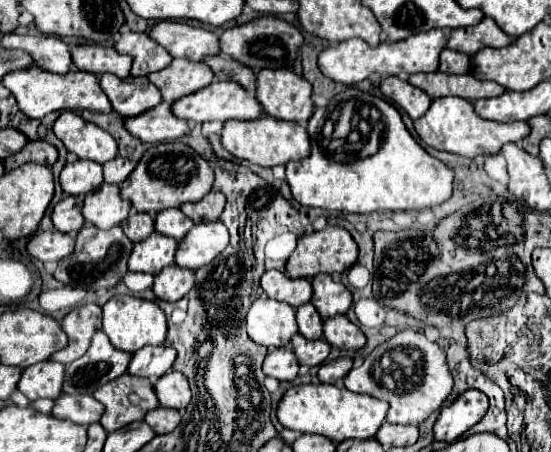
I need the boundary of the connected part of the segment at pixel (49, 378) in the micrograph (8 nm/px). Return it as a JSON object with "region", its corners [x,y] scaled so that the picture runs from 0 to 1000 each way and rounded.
{"region":[[[73,799],[65,808],[54,808],[40,825],[40,843],[33,847],[33,861],[54,883],[105,883],[113,874],[113,843],[116,843],[116,808],[105,799]]]}

